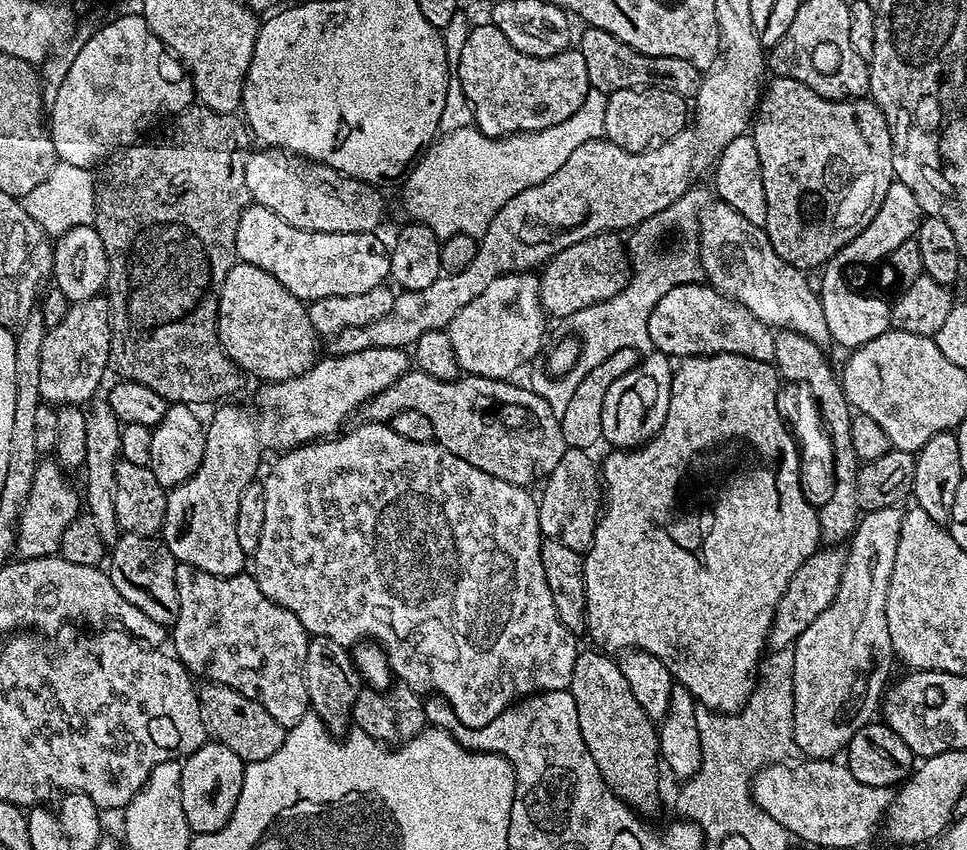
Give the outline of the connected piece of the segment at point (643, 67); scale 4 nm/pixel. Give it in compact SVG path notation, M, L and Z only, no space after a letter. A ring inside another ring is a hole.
M585 27L580 36L578 50L586 62L586 78L591 87L605 94L623 88L661 88L685 98L694 98L700 89L701 69L690 66L686 58L669 56L647 56L635 52L626 42L618 42L614 34L606 30Z

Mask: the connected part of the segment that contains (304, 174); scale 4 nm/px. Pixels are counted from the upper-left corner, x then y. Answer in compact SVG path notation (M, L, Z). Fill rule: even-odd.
M264 146L261 152L253 151L246 162L246 186L248 195L253 201L266 210L278 214L282 222L290 222L290 226L298 226L298 230L325 232L326 234L358 234L359 232L376 232L380 219L384 216L384 200L380 197L381 189L375 184L367 184L358 178L343 176L338 170L308 160L283 148Z

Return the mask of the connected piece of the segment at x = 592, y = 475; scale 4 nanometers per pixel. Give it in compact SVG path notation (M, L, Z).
M565 447L562 462L554 466L554 470L543 481L544 493L538 496L538 522L541 537L562 542L562 546L570 546L570 550L584 554L592 544L596 521L600 519L602 511L602 472L591 460L589 453L583 448Z

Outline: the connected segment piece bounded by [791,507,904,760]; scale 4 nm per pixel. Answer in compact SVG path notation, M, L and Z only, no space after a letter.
M899 507L865 512L856 532L846 544L842 582L838 594L791 645L794 650L794 742L809 760L831 760L847 749L850 738L877 715L885 691L884 679L892 672L894 653L890 630L886 626L886 590L890 586L890 570L894 570L894 554L898 554L898 534L904 512Z

